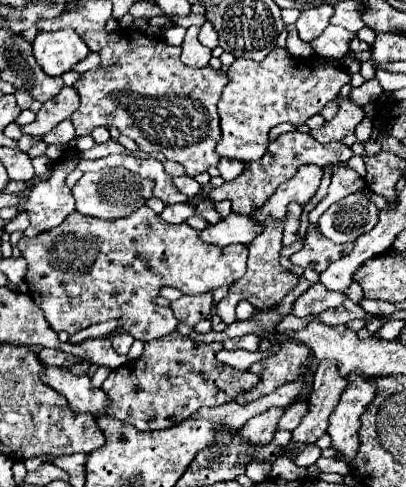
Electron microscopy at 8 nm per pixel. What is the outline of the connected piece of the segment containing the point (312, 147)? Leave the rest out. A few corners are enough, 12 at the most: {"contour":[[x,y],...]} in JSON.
{"contour":[[286,132],[264,158],[208,192],[234,212],[260,208],[298,166],[341,164],[352,149]]}

